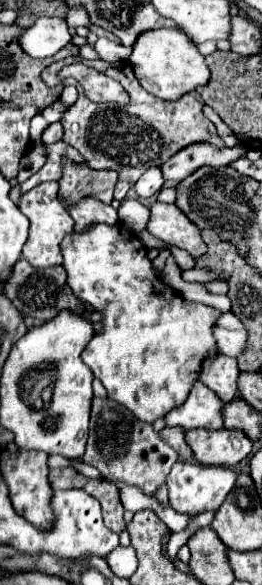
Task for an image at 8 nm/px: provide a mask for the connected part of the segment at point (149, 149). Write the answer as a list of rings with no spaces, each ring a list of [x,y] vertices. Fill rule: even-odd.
[[[88,61],[84,65],[94,67],[96,71],[120,81],[130,95],[130,103],[126,107],[120,107],[112,103],[92,103],[80,89],[78,101],[62,117],[64,141],[78,149],[92,169],[114,169],[118,173],[114,199],[122,201],[146,169],[162,165],[180,149],[192,143],[204,141],[220,149],[224,147],[222,139],[216,133],[216,127],[202,113],[202,101],[194,93],[188,93],[180,101],[164,101],[148,93],[136,81],[136,75],[128,61]]]

